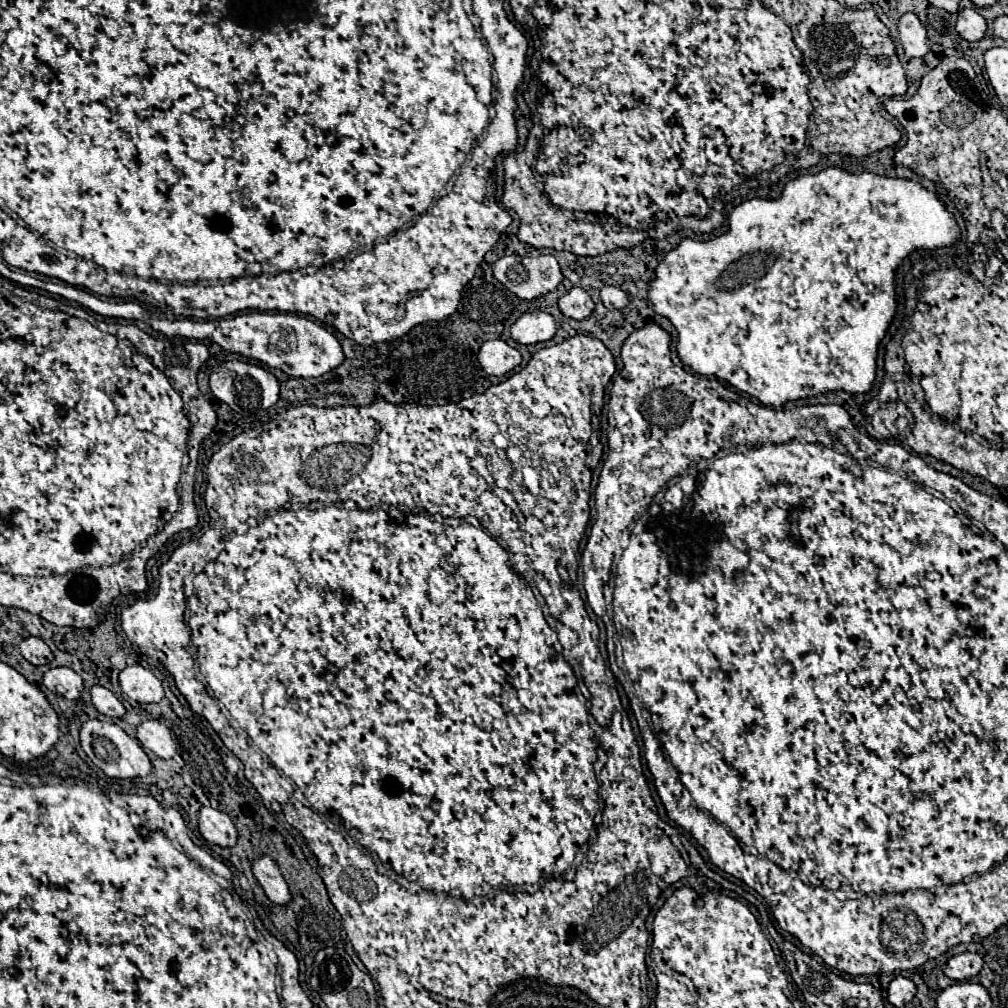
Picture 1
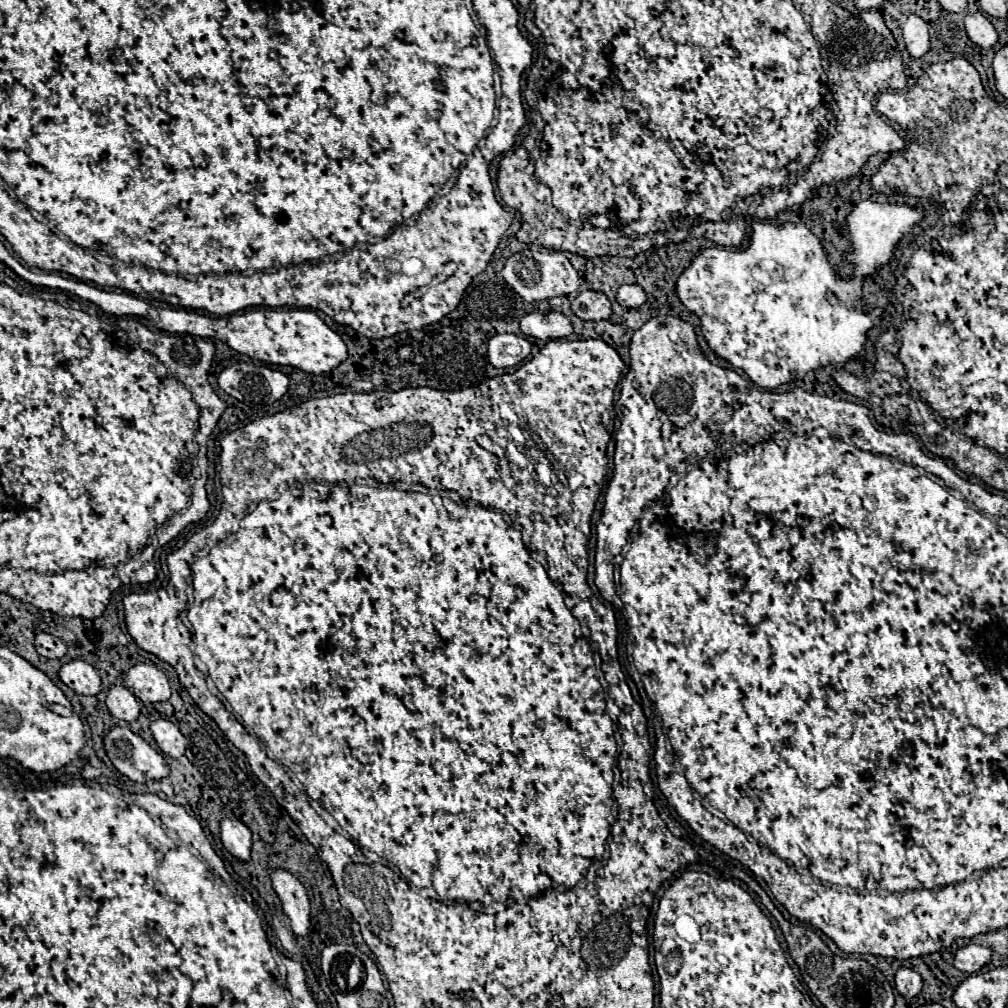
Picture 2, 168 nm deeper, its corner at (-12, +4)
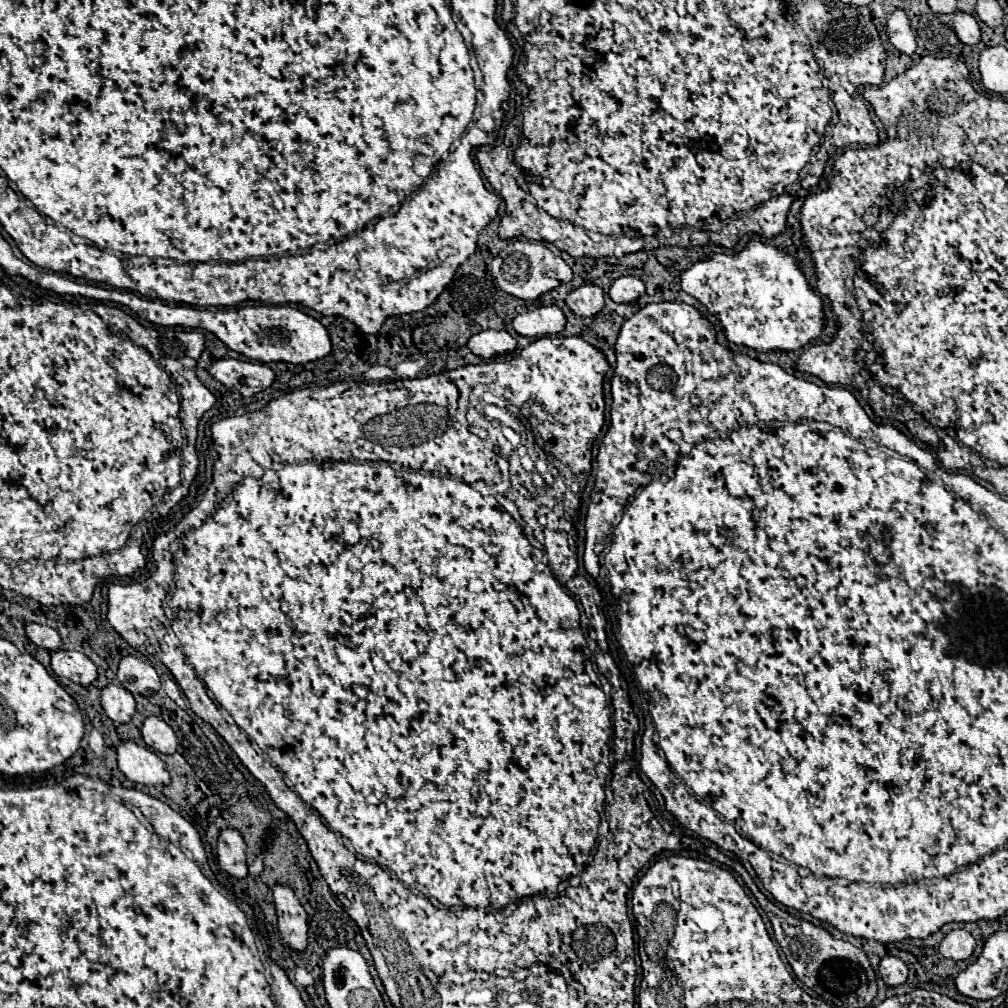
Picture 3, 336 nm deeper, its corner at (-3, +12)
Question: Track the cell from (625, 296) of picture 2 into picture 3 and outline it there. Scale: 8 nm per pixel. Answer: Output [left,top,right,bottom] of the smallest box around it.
[609,276,645,304]

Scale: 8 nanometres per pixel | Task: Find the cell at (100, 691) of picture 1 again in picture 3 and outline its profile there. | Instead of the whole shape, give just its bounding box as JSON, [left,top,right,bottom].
[101,684,135,722]

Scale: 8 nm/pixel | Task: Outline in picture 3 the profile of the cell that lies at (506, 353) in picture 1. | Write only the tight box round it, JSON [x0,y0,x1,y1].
[467,330,517,360]

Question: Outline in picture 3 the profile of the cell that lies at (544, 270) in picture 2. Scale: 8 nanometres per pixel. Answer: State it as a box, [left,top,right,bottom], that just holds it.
[491,240,573,300]

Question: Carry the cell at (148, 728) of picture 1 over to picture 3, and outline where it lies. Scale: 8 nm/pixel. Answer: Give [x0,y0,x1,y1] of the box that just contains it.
[141,716,179,754]

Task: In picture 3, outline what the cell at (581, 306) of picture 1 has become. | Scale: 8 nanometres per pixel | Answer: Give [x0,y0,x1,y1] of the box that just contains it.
[565,284,603,316]

